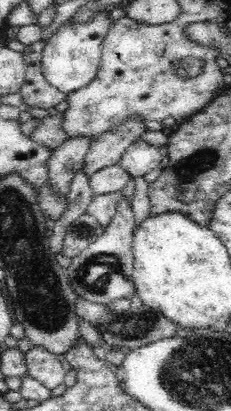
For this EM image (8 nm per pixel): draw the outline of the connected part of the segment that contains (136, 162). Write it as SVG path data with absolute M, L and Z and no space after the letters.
M140 137L128 147L118 164L134 178L144 177L146 173L150 173L152 169L160 165L161 159L162 153L159 149L146 144Z

